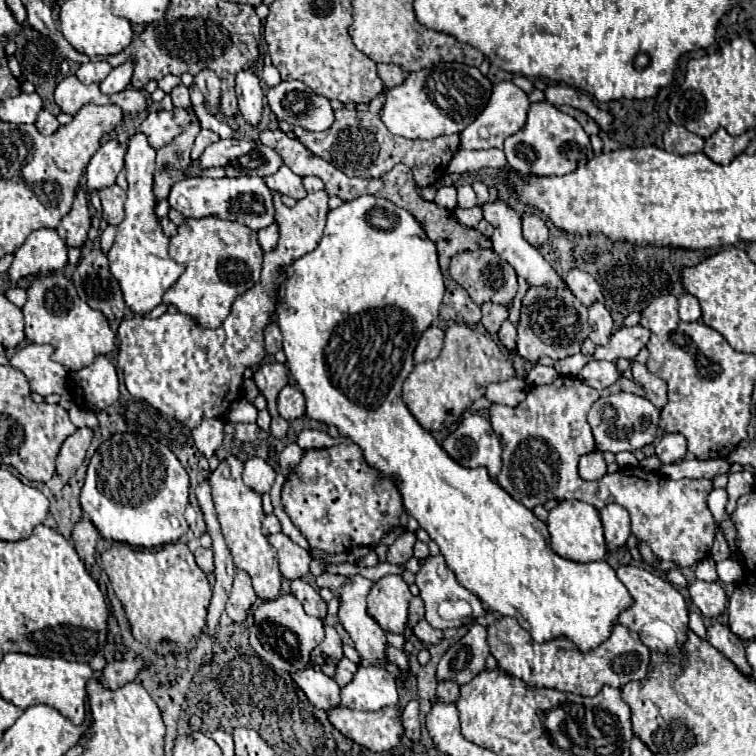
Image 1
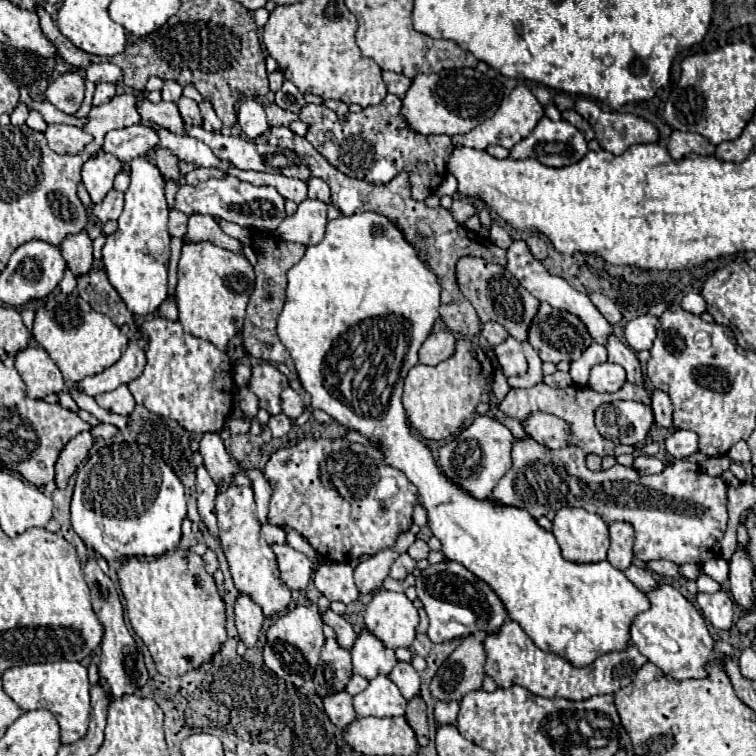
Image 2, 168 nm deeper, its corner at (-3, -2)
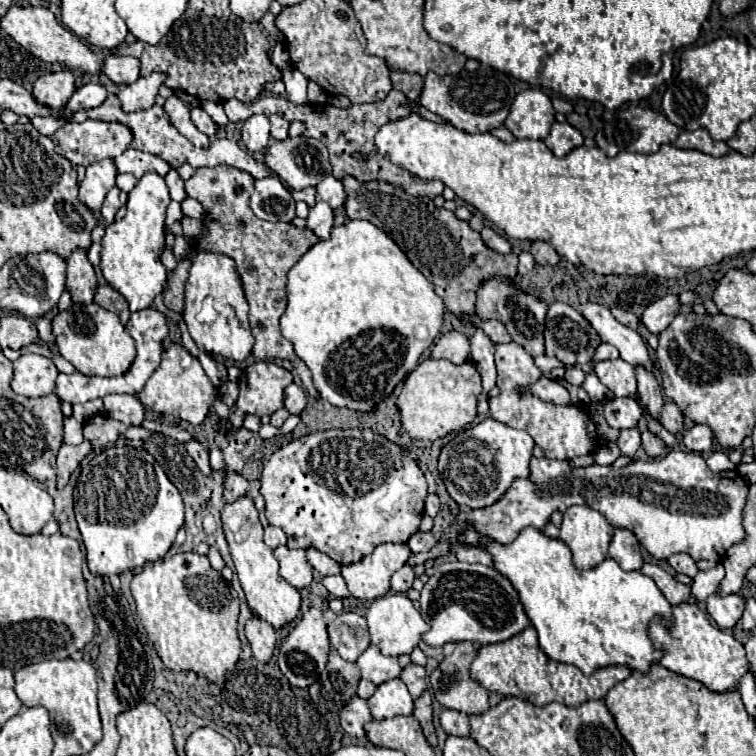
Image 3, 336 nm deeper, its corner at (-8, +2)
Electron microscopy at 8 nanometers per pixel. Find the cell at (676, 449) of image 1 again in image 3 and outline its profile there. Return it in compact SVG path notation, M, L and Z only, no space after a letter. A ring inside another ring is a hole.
M695 424L691 430L685 432L683 444L691 452L709 452L711 444L713 444L713 432L709 426Z

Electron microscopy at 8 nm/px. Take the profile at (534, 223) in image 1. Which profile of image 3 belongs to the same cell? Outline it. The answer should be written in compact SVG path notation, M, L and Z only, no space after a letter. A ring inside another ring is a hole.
M535 240L531 244L531 254L535 256L537 264L557 264L559 262L557 250L549 242L543 242L543 240Z

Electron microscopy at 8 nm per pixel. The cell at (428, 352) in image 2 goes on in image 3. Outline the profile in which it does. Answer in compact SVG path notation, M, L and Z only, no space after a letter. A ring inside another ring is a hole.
M447 332L443 334L433 350L431 350L431 358L445 358L451 360L453 364L463 364L469 360L469 338L463 332Z

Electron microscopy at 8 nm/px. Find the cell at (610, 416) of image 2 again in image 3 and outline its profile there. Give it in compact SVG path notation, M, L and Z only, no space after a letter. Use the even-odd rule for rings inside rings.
M609 398L605 402L605 420L611 428L617 430L635 428L641 416L643 416L641 404L631 398Z

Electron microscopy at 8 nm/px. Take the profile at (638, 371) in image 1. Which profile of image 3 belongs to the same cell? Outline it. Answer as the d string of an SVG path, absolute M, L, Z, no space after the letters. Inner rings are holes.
M665 402L663 404L663 412L661 412L661 424L669 430L669 432L681 432L683 430L683 414L679 412L675 402Z

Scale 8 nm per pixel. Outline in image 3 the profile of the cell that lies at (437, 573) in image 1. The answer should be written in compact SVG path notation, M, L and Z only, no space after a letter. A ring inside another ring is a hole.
M443 562L435 568L435 574L427 580L427 584L421 590L421 616L429 622L429 632L425 632L423 642L429 646L443 646L447 642L477 642L477 644L493 644L503 642L515 634L519 634L529 618L523 612L523 606L519 604L519 596L511 582L501 576L495 568L483 566L483 564L467 564L467 562Z

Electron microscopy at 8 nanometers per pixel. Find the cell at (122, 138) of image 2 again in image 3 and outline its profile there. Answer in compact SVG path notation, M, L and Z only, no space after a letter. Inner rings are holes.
M85 120L81 124L75 122L67 122L65 126L61 126L53 136L51 136L53 144L55 144L55 152L65 156L67 160L71 160L73 164L81 164L81 166L91 166L99 160L105 158L117 158L121 156L133 142L133 132L129 128L125 128L125 124L111 124L111 122L97 122L97 120Z

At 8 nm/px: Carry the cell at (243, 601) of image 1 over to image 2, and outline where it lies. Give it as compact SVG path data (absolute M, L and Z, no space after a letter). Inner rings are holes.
M238 596L234 614L236 614L236 628L240 634L240 640L246 644L246 648L256 646L262 624L264 624L264 614L262 614L260 606L256 602L248 600L248 596Z

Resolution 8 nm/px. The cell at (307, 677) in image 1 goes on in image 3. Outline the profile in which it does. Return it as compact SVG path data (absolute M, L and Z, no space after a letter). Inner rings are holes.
M353 696L353 700L349 700L349 704L345 704L345 708L341 708L339 712L341 718L341 728L353 736L353 738L363 738L365 730L363 724L371 720L371 712L367 708L367 700Z

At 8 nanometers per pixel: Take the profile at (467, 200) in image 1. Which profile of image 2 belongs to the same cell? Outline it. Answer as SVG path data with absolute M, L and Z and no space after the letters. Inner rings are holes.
M456 198L454 204L452 204L452 208L450 208L450 212L452 212L452 216L454 216L454 220L456 220L458 224L464 224L470 216L476 214L476 208L472 206L470 200L466 200L466 198Z

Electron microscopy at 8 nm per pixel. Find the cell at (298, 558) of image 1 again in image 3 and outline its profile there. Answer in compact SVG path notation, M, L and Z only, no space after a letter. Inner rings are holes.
M279 546L273 550L275 558L279 560L279 574L297 590L307 588L313 580L313 566L307 562L305 550L289 550L287 546Z

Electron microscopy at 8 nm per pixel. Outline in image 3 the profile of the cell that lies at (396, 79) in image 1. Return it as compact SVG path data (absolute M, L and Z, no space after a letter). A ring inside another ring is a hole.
M401 70L391 72L391 82L393 82L393 88L403 92L409 100L417 100L423 88L423 76L401 72Z

